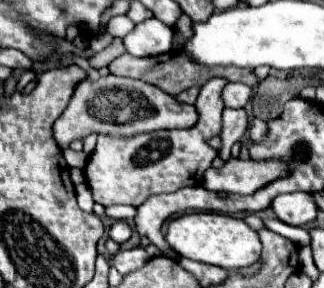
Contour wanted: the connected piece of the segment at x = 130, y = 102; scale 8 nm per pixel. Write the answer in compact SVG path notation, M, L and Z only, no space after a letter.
M114 74L102 76L98 80L86 78L76 86L72 102L64 114L54 122L54 138L64 150L76 138L86 138L88 134L110 134L110 136L134 136L154 130L174 130L174 128L192 128L198 122L196 108L190 104L178 102L174 96L162 92L156 86L134 78L120 78Z

